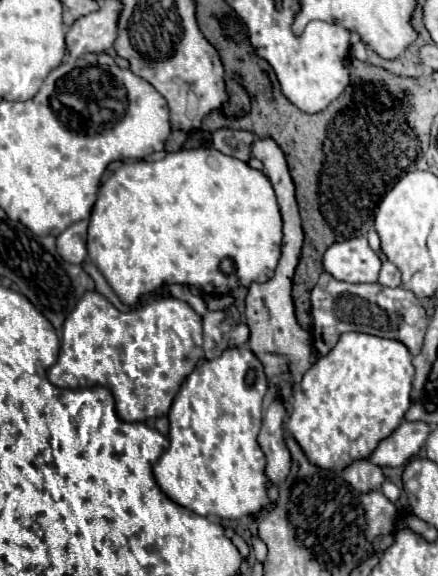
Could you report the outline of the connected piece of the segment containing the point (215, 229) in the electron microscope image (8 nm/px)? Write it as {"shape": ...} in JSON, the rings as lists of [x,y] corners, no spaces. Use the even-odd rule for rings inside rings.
{"shape":[[[183,149],[161,161],[123,163],[99,189],[91,211],[87,253],[115,295],[133,305],[141,295],[165,283],[195,285],[203,293],[221,295],[239,285],[271,279],[281,255],[281,213],[269,179],[247,163],[215,149]],[[221,261],[233,261],[233,273],[223,273]]]}

